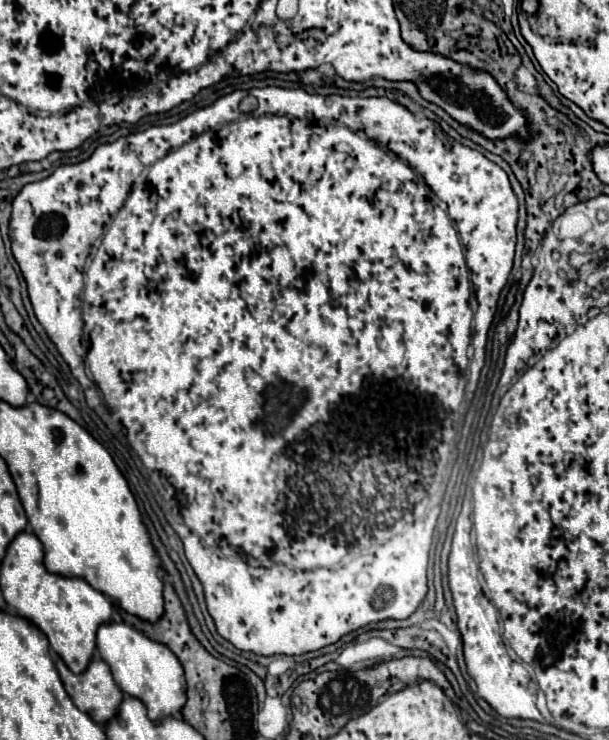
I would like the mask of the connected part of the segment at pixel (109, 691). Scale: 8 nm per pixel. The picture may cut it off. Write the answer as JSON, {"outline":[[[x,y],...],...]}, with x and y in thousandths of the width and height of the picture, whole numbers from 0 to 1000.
{"outline":[[[92,892],[95,911],[128,959],[141,962],[158,978],[174,978],[194,962],[200,932],[187,922],[181,903],[167,892],[151,892],[135,911],[122,911],[102,892]]]}

